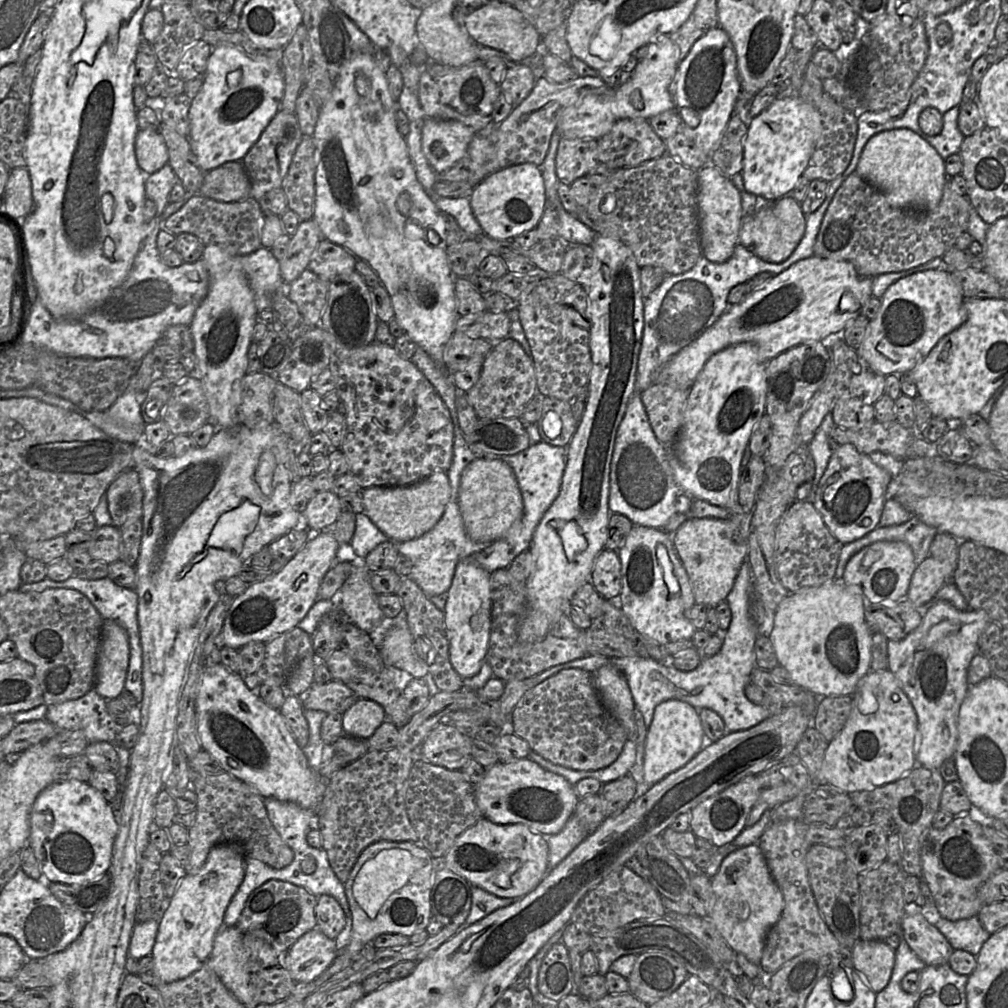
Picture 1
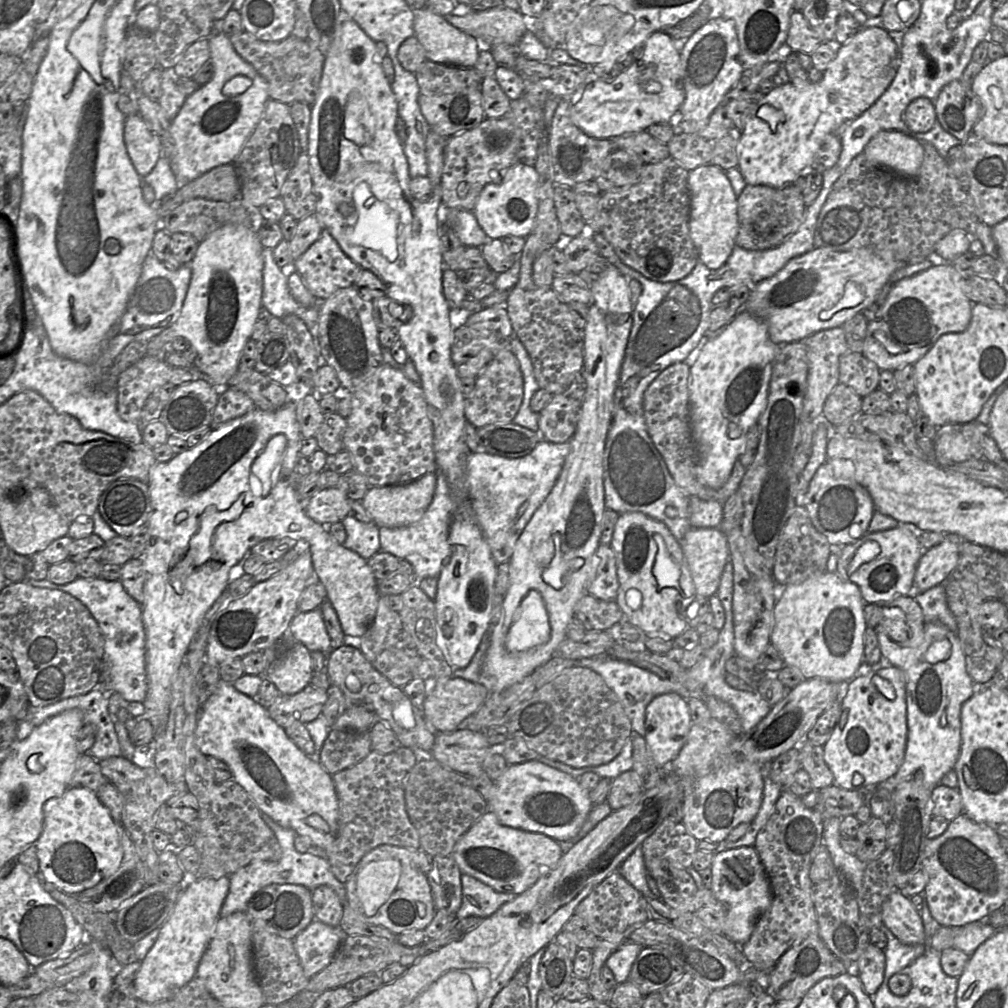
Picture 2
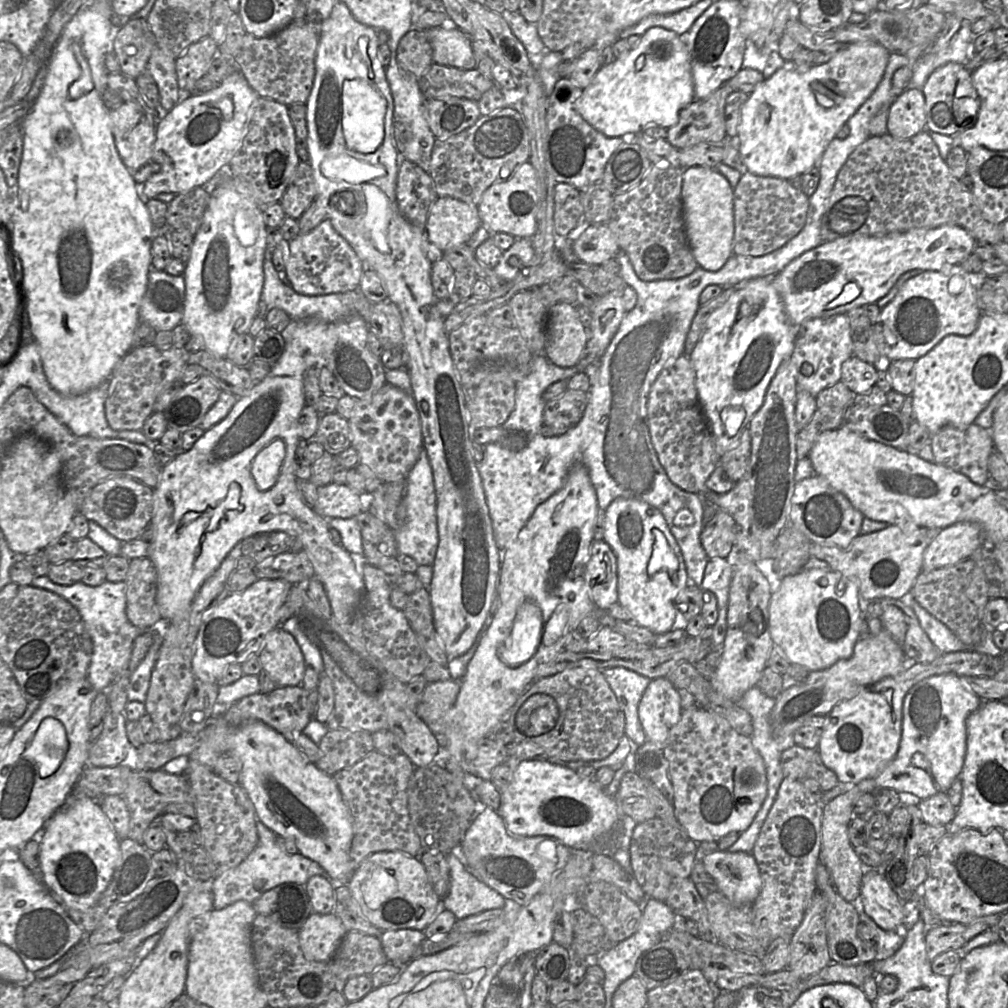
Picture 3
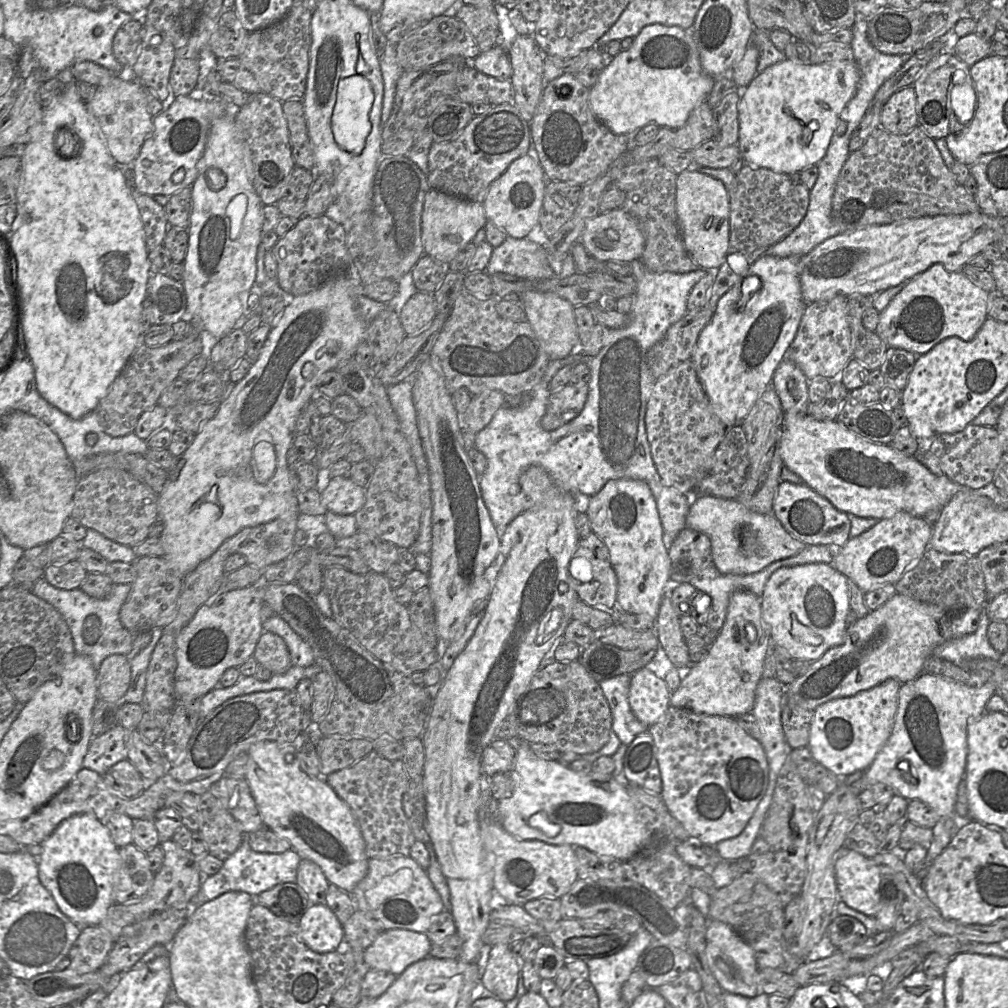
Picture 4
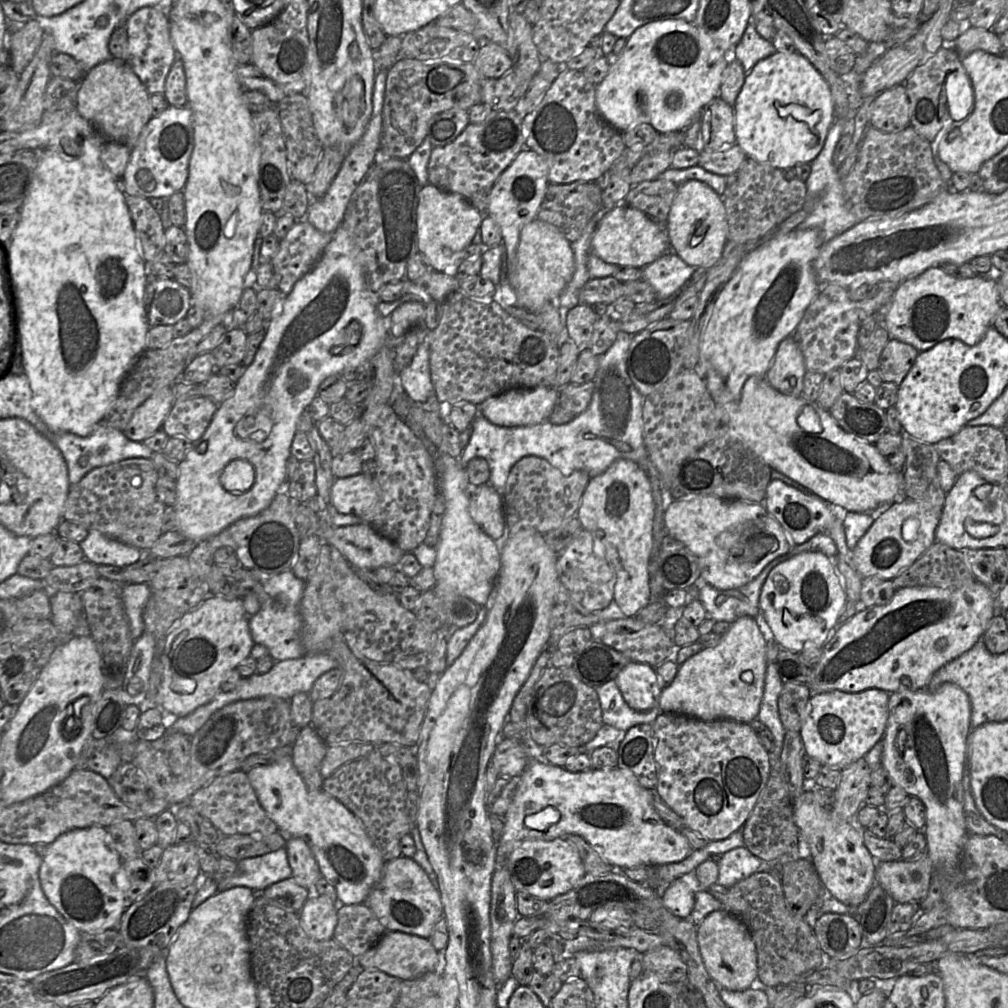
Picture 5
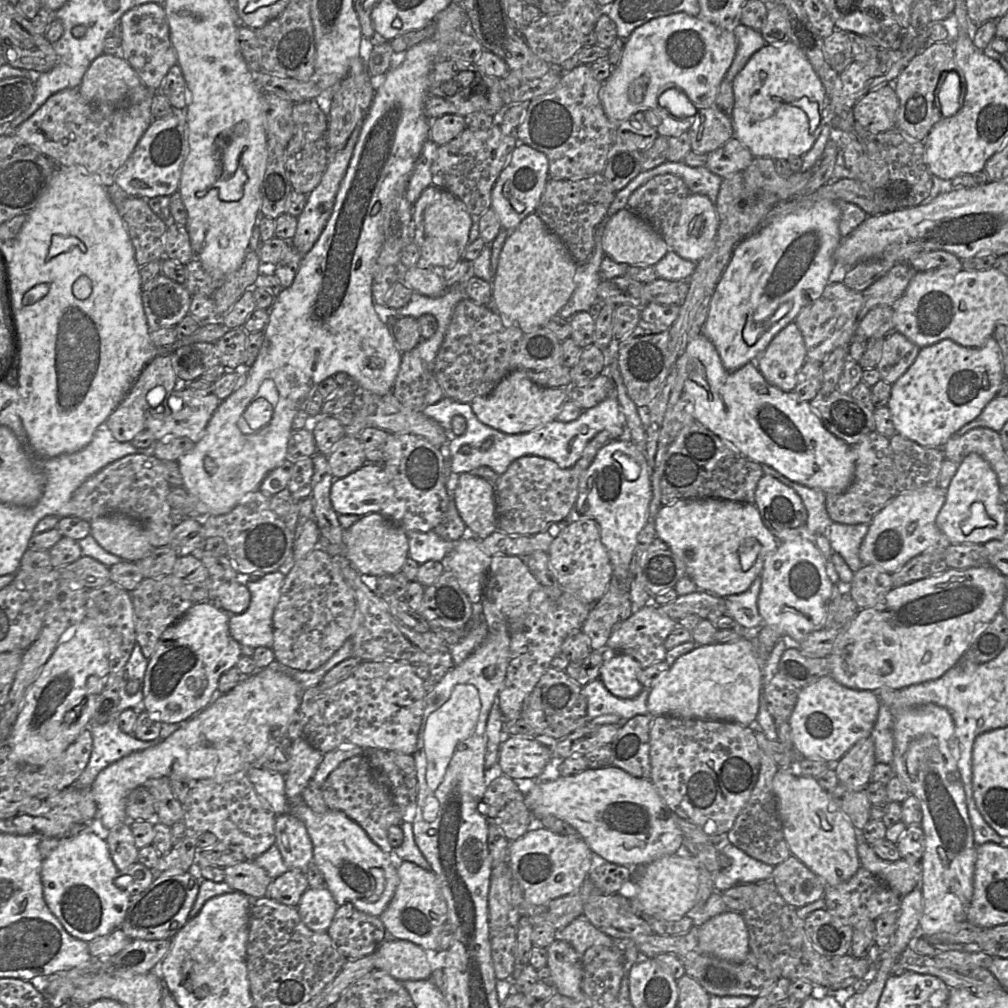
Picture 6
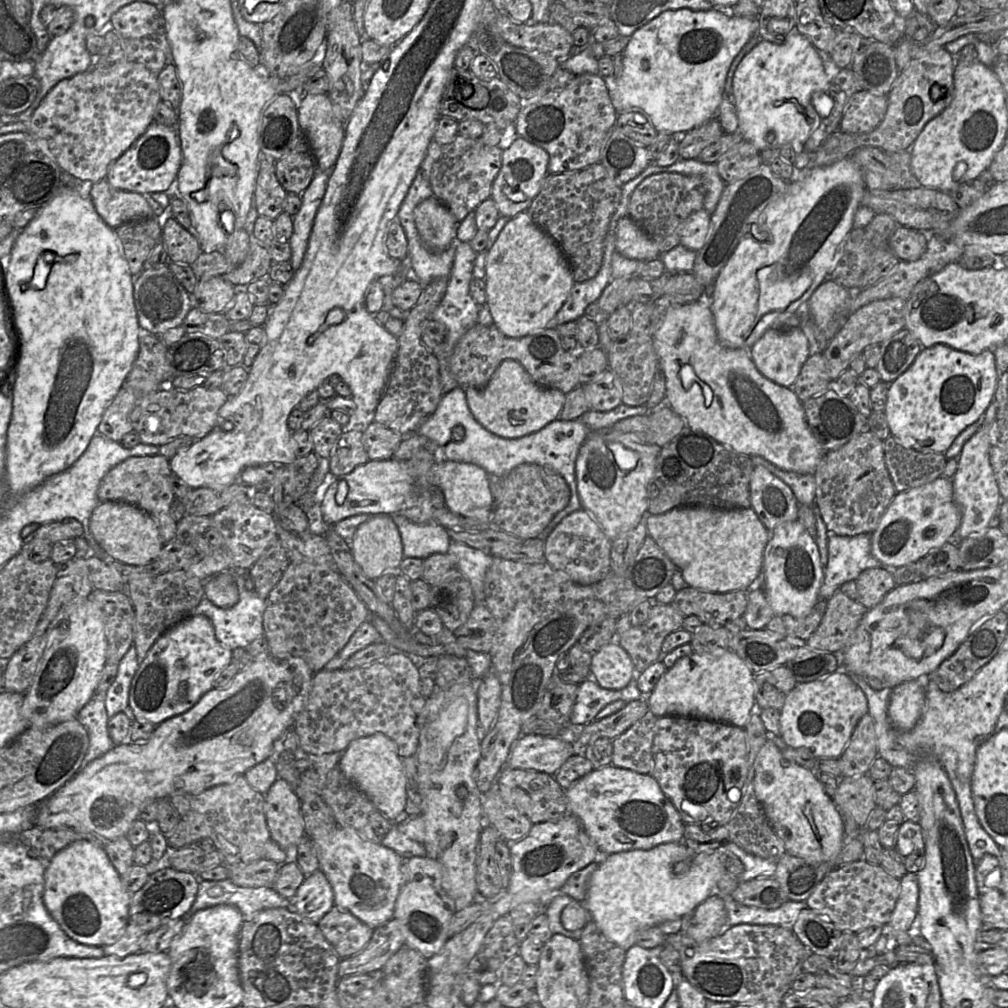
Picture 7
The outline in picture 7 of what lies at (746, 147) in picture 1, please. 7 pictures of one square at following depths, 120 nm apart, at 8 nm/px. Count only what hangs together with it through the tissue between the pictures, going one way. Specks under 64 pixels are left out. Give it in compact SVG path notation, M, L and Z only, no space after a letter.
M794 31L782 44L760 39L743 57L733 76L738 132L760 151L791 144L799 154L821 122L813 105L813 96L828 92L830 83L831 76L820 52L801 33Z

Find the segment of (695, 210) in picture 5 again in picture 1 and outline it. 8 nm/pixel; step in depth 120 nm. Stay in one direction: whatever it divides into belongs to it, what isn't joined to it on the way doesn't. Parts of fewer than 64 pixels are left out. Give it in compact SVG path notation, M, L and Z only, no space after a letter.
M707 164L697 172L698 215L702 256L713 263L726 262L739 243L739 230L744 216L741 198L731 178L723 175L717 168Z

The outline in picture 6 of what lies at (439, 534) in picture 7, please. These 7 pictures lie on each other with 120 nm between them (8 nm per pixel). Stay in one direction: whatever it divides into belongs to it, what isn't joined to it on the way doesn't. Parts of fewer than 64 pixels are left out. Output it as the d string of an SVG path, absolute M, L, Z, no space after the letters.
M433 530L427 532L408 531L408 557L420 565L429 561L444 561L452 544Z

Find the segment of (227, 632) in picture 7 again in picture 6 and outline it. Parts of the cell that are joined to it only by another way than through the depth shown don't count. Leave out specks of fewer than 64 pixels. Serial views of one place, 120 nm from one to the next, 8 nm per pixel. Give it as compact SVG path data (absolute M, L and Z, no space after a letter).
M280 569L266 573L256 580L246 580L243 578L251 595L249 607L241 614L229 614L229 632L241 646L272 648L273 613L279 602L285 576L286 569Z

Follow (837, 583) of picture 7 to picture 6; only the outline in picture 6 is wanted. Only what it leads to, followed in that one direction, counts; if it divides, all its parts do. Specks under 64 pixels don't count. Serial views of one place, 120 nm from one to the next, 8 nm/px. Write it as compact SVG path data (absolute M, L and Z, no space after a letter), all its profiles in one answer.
M833 522L825 533L833 550L843 557L854 573L864 566L859 553L868 529L869 524L847 525Z

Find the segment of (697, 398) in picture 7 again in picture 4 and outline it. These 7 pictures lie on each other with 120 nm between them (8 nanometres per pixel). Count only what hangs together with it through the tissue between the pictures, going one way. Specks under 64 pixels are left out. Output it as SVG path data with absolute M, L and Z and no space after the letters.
M785 412L780 454L785 467L798 474L803 483L826 498L838 510L863 518L887 519L899 512L924 517L930 510L943 509L961 488L969 488L953 482L946 475L933 474L915 456L908 456L889 444L872 442L837 420L818 420L806 412Z

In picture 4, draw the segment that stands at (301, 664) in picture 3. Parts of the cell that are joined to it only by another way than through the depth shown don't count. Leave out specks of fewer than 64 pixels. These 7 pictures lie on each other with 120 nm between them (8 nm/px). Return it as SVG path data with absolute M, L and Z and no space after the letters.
M269 631L261 634L252 657L273 674L283 673L292 665L289 650L283 638Z

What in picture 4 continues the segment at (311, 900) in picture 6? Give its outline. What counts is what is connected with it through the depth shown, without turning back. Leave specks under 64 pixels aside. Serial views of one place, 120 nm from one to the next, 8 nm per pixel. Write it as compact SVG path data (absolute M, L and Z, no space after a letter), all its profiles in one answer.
M326 903L311 904L299 925L303 941L315 952L335 951L344 940L343 925Z

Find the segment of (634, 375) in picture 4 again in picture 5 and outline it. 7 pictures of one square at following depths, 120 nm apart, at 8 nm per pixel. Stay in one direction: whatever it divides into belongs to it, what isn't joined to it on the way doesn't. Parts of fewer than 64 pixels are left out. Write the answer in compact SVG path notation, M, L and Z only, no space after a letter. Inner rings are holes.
M671 250L642 268L642 280L655 290L657 299L665 299L680 290L691 278L696 268L687 264ZM619 331L617 333L617 338L616 338L615 342L612 344L612 346L604 354L599 356L598 369L597 369L597 372L592 380L594 383L594 391L593 391L592 399L591 399L589 406L586 408L585 411L583 411L582 413L575 416L570 422L568 422L566 424L562 424L562 425L555 425L555 424L550 423L549 421L544 421L540 424L535 424L535 425L530 425L530 426L519 426L519 427L498 426L498 425L495 425L495 424L492 424L491 422L489 422L481 414L477 414L471 423L472 434L469 439L469 442L463 448L463 451L459 457L460 464L466 468L466 465L468 464L468 462L471 459L473 459L475 457L484 458L488 462L489 468L490 468L490 479L489 479L488 484L493 486L500 493L500 495L501 495L502 490L505 487L509 472L510 472L511 468L513 467L513 465L517 461L519 461L521 458L523 458L525 456L530 456L530 455L538 456L538 457L545 459L552 466L554 466L558 470L560 470L565 476L572 474L576 470L582 470L582 471L585 471L590 477L594 477L594 476L597 476L597 475L603 473L615 461L617 461L619 459L627 459L627 460L631 460L631 461L634 461L637 464L639 464L644 469L644 471L646 472L646 474L649 478L649 475L648 475L648 472L646 469L646 459L647 459L648 452L645 448L644 440L643 440L642 402L643 402L644 397L638 392L638 390L633 385L633 383L628 375L628 371L627 371L627 353L629 350L629 346L631 344L632 337L633 337L633 335L631 335L631 334L625 333L624 331Z

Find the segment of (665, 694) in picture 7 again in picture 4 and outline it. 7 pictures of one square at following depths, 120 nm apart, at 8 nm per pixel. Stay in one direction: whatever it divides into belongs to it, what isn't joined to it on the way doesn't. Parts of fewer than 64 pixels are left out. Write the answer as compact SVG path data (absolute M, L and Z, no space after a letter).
M748 590L735 591L719 633L707 657L693 664L679 688L671 694L671 706L712 716L735 717L752 712L771 638L771 626L762 618L761 598Z

